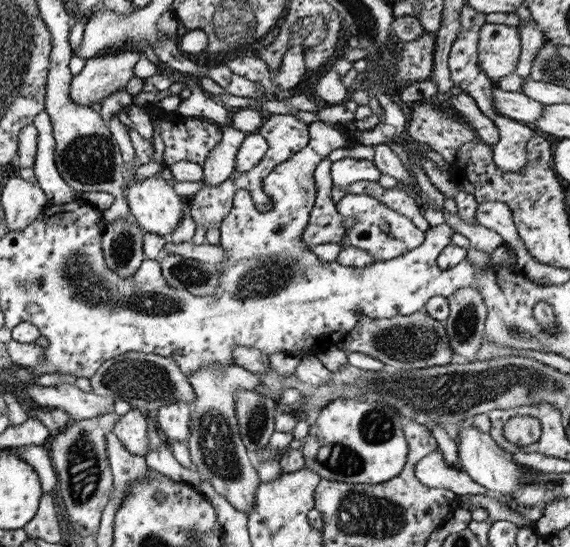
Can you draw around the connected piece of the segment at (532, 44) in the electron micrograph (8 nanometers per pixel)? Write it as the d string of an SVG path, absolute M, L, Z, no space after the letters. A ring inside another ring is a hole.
M525 22L516 28L519 32L521 53L519 53L513 73L517 74L519 78L525 79L529 75L535 54L546 41L535 22Z

